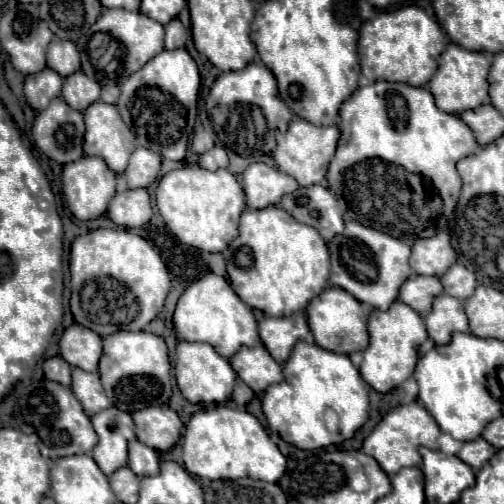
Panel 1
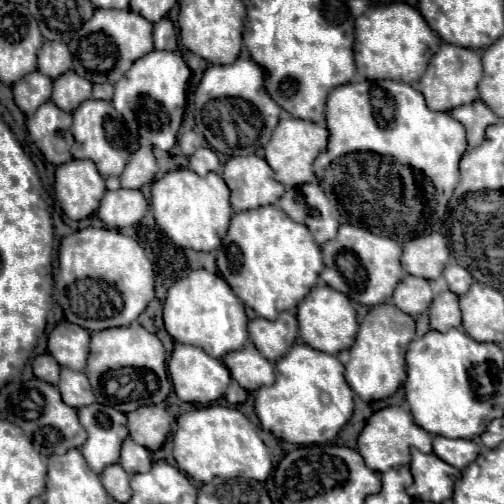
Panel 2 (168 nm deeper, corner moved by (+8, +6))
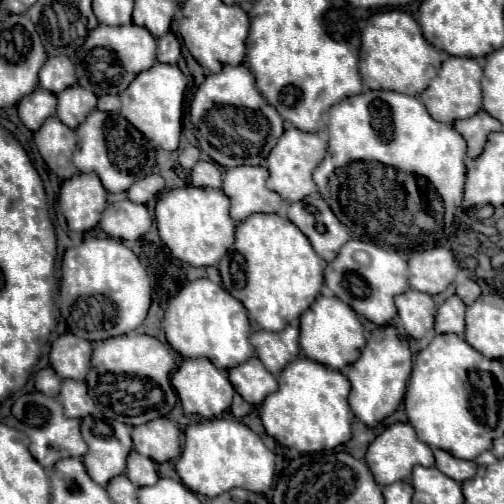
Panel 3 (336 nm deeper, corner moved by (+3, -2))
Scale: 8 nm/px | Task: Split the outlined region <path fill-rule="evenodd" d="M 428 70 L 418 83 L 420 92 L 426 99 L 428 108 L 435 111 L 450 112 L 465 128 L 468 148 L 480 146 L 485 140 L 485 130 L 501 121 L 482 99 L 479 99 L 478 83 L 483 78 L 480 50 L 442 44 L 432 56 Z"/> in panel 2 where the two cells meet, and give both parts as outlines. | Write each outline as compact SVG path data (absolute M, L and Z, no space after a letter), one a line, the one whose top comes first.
M442 44L427 67L428 70L420 78L418 88L424 95L428 108L450 112L453 108L459 108L479 99L478 83L483 78L480 50L475 51L454 44Z
M482 99L453 108L450 115L463 124L469 149L480 146L485 140L485 130L501 121Z

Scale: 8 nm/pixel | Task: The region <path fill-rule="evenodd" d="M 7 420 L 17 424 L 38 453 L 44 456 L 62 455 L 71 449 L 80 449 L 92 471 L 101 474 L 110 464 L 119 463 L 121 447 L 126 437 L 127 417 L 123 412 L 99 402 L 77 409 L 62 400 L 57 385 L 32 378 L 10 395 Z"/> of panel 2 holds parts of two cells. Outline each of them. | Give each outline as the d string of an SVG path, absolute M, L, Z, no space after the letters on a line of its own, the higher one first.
M35 377L25 381L19 390L10 395L7 420L17 424L35 450L44 456L62 455L68 450L79 449L87 439L86 429L80 424L77 408L64 403L57 385Z
M99 402L77 409L87 439L80 453L92 471L101 474L110 464L119 463L121 447L126 437L127 417L123 412Z

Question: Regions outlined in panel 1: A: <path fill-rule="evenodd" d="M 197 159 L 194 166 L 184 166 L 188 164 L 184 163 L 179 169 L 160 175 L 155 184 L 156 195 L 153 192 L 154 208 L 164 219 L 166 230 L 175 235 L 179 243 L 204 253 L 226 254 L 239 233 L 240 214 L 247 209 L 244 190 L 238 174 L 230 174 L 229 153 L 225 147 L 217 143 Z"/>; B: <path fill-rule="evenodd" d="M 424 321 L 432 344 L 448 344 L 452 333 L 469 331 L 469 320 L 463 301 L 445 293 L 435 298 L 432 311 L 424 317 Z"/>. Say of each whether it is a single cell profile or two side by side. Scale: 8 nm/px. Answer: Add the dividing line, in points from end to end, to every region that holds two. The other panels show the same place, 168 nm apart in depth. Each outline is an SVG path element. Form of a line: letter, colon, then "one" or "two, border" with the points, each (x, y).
A: two, border (196, 163), (210, 170), (222, 167), (229, 168)
B: one

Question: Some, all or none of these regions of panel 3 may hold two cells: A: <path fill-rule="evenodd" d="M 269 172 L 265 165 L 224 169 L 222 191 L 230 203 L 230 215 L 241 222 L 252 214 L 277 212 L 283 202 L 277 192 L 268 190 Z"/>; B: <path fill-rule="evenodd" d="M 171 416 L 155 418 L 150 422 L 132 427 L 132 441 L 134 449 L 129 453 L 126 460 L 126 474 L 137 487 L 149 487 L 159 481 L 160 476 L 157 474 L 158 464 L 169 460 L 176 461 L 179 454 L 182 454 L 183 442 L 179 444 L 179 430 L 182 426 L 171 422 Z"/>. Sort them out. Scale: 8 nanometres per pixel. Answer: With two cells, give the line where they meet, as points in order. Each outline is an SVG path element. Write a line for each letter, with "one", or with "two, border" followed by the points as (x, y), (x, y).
A: one
B: two, border (134, 448), (145, 456), (157, 464)

